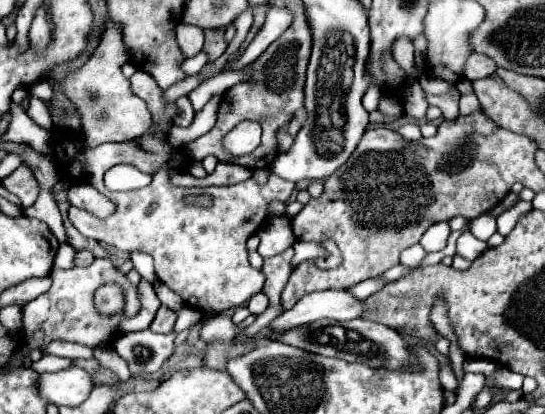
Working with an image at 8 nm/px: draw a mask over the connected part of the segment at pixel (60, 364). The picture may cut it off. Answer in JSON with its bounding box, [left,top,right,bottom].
[32,354,72,374]

